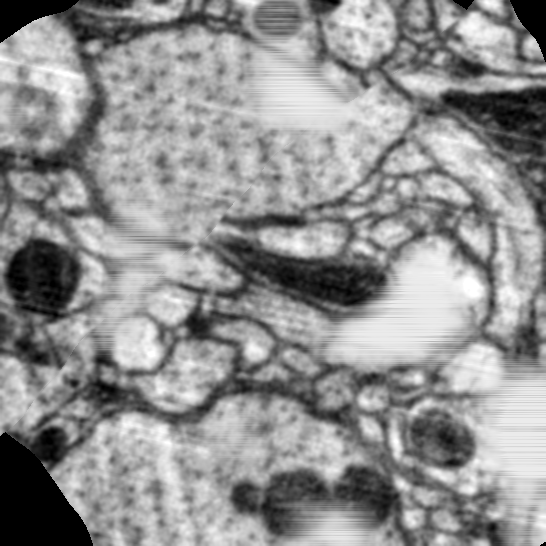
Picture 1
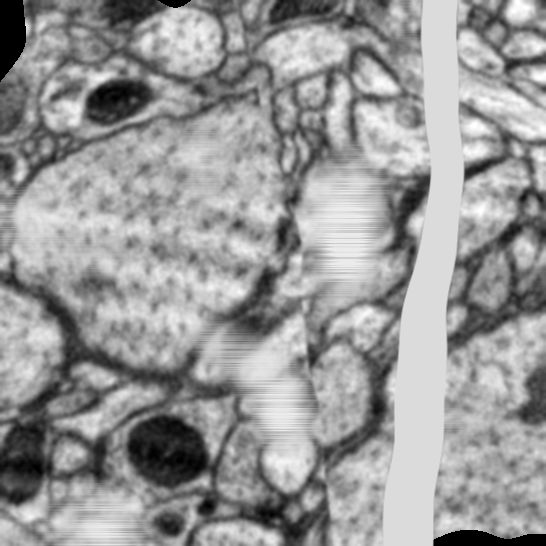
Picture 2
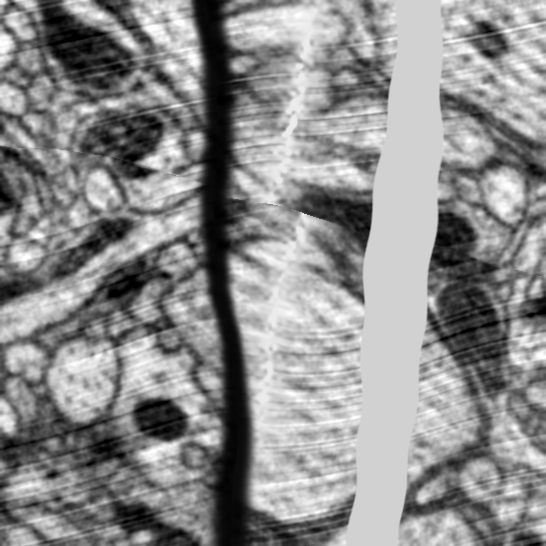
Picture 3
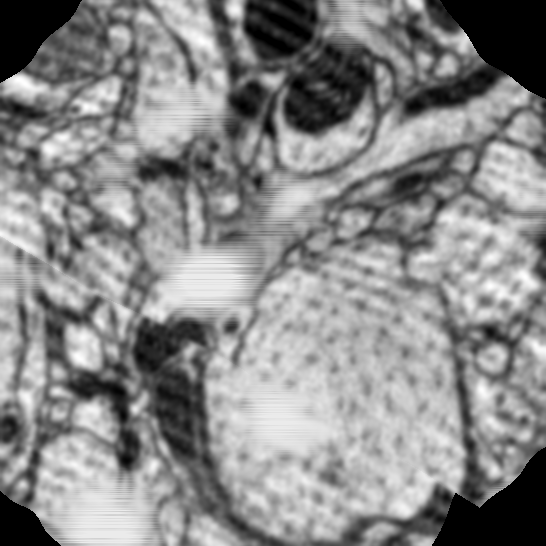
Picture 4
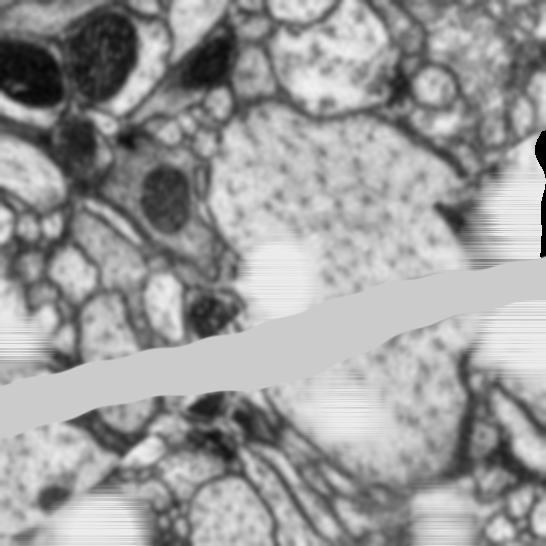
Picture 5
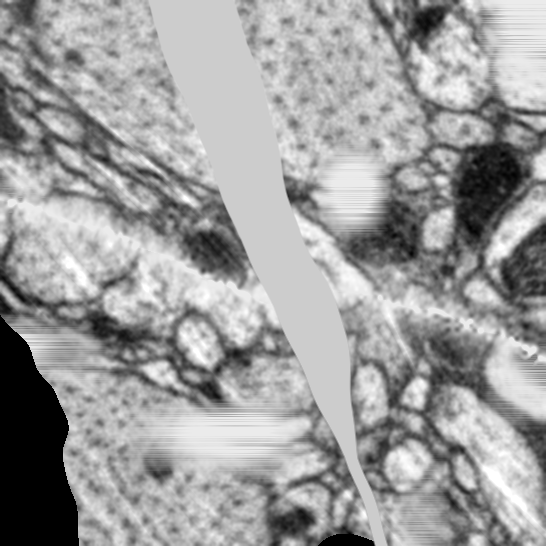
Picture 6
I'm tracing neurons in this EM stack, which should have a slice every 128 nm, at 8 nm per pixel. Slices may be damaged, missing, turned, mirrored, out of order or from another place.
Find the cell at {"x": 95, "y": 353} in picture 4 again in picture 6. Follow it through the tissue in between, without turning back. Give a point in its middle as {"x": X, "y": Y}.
{"x": 196, "y": 341}

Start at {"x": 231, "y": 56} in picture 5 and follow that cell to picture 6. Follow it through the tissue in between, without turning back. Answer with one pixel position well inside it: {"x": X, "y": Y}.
{"x": 496, "y": 177}

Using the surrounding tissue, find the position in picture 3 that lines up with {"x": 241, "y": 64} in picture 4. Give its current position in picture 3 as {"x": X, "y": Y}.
{"x": 164, "y": 66}

